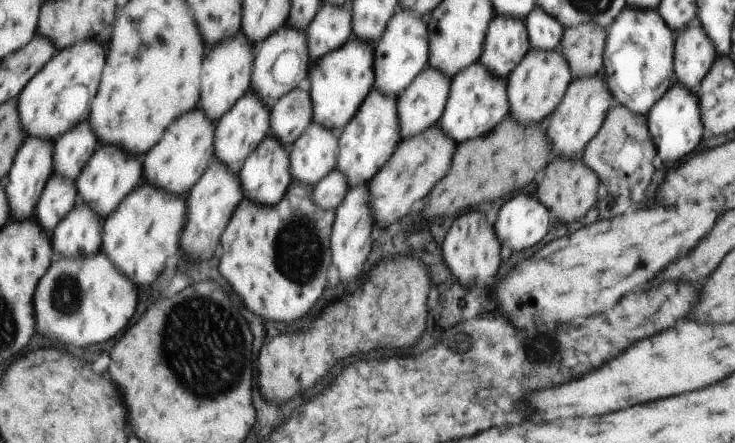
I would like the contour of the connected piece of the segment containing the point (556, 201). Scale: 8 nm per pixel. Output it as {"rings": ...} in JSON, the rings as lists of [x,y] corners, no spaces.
{"rings":[[[556,157],[545,170],[545,176],[541,184],[537,186],[538,202],[545,204],[546,210],[551,212],[551,216],[561,222],[569,224],[581,216],[593,206],[595,202],[595,188],[597,188],[597,176],[590,168],[580,162],[580,158],[565,159]]]}

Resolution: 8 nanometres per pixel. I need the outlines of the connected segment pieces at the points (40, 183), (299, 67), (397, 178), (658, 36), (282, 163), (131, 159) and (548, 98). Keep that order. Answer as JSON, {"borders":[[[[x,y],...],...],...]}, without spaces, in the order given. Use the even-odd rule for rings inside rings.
{"borders":[[[[27,136],[26,142],[22,145],[22,149],[19,150],[18,156],[15,157],[13,168],[5,181],[7,195],[10,196],[11,200],[12,220],[25,222],[29,218],[36,218],[35,214],[40,198],[55,172],[53,148],[53,142],[51,141]]],[[[289,25],[283,26],[278,33],[259,43],[256,56],[251,88],[261,101],[270,104],[271,107],[284,95],[299,89],[299,84],[309,77],[309,71],[313,66],[308,52],[307,32],[296,30]]],[[[437,125],[415,137],[401,140],[386,165],[366,184],[369,188],[370,210],[373,211],[374,222],[378,223],[379,228],[385,228],[387,224],[407,214],[411,204],[421,200],[433,188],[433,184],[445,176],[453,154],[453,144],[453,139],[449,135],[443,135],[442,128]]],[[[626,7],[607,28],[606,51],[603,58],[603,73],[608,80],[609,90],[613,93],[613,104],[620,105],[635,115],[646,115],[670,89],[674,68],[671,68],[671,52],[674,52],[673,38],[665,20],[657,10],[633,9]]],[[[268,136],[258,150],[247,158],[238,174],[246,200],[256,203],[258,206],[278,206],[283,198],[286,198],[294,182],[289,152],[290,148],[287,148],[285,143],[281,143],[273,136]]],[[[99,146],[86,169],[76,180],[79,202],[86,203],[95,215],[106,220],[119,209],[127,196],[141,184],[143,176],[145,176],[143,157],[129,155],[126,151],[121,152],[121,150],[117,150],[117,147]]],[[[559,49],[530,51],[505,79],[509,100],[509,117],[521,127],[545,122],[557,107],[572,82],[565,57]]]]}

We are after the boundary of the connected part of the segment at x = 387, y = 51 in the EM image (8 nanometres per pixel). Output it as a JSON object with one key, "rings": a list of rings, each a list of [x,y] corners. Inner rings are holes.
{"rings":[[[399,7],[387,22],[374,53],[375,89],[383,95],[397,96],[420,74],[429,62],[429,32],[426,18]]]}

